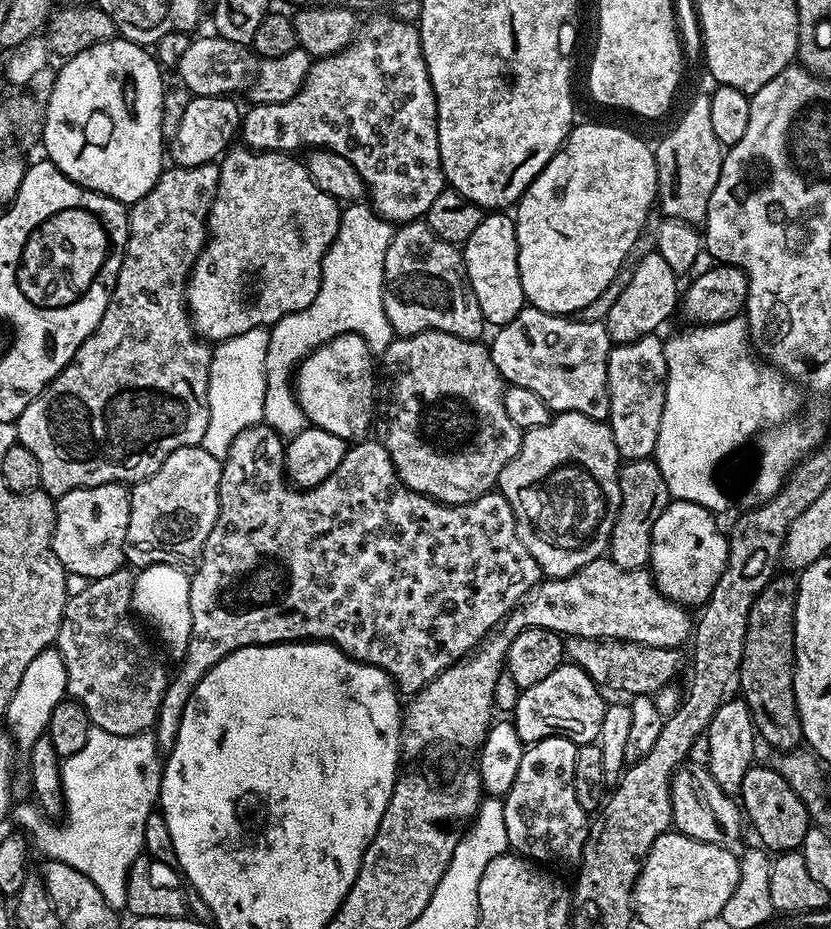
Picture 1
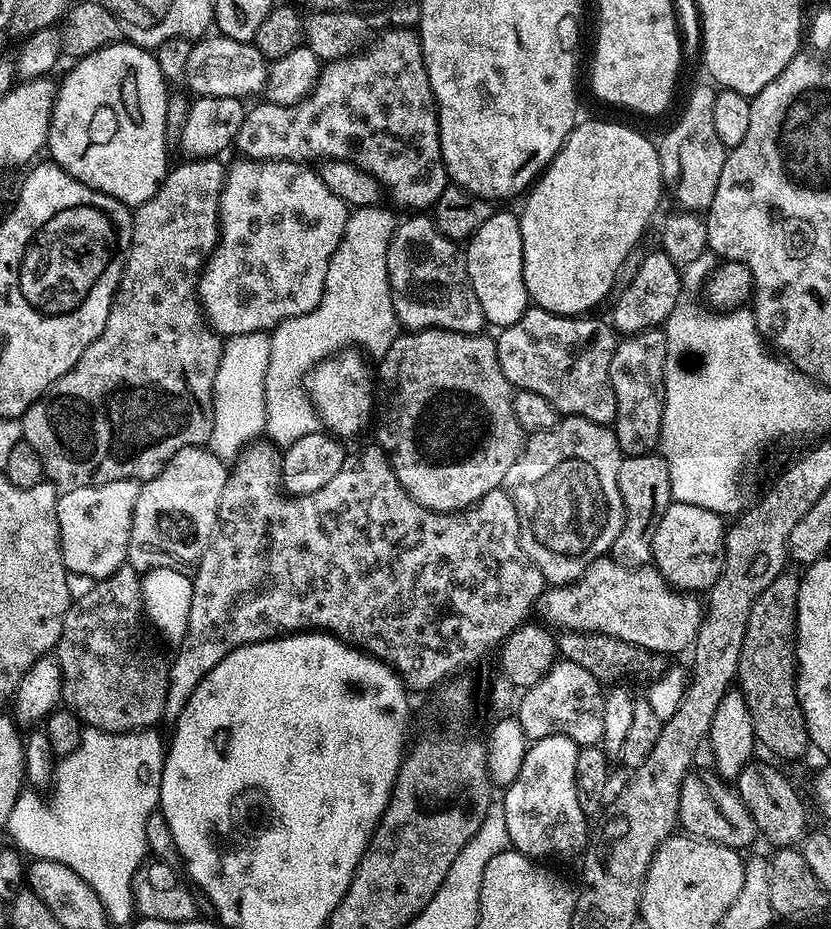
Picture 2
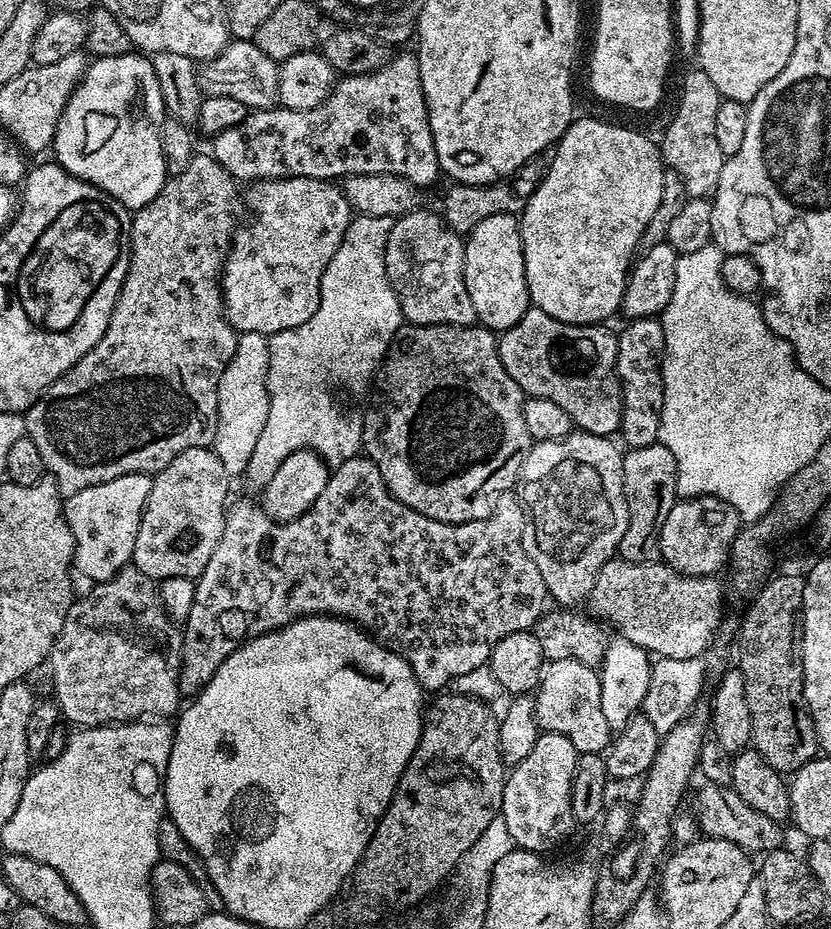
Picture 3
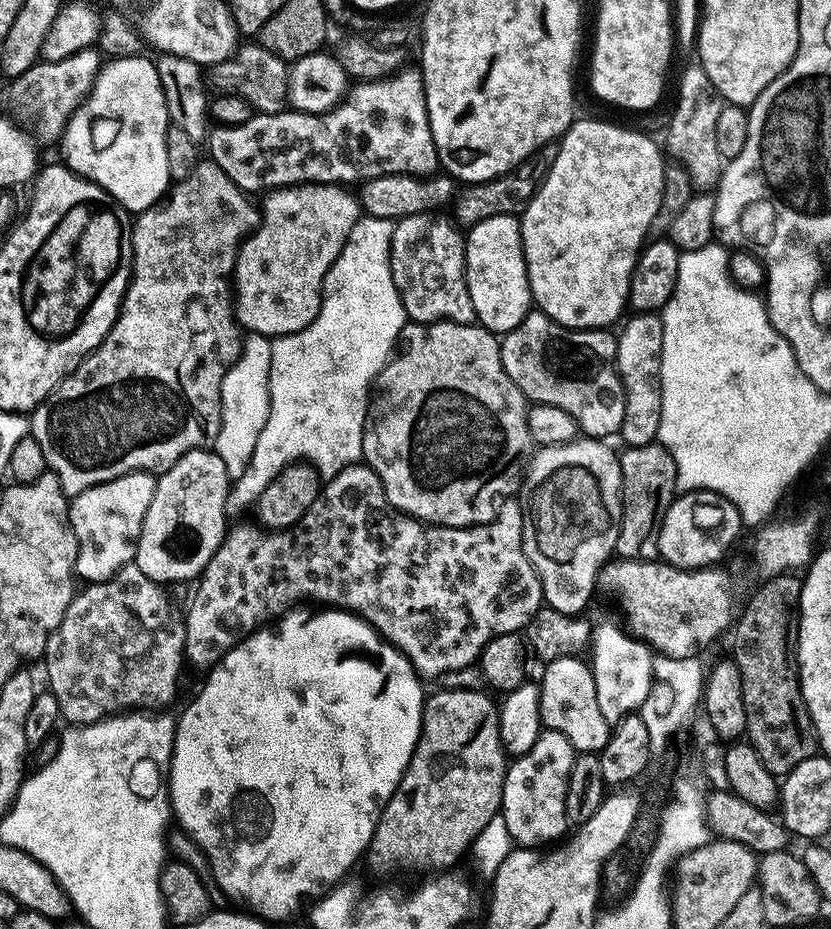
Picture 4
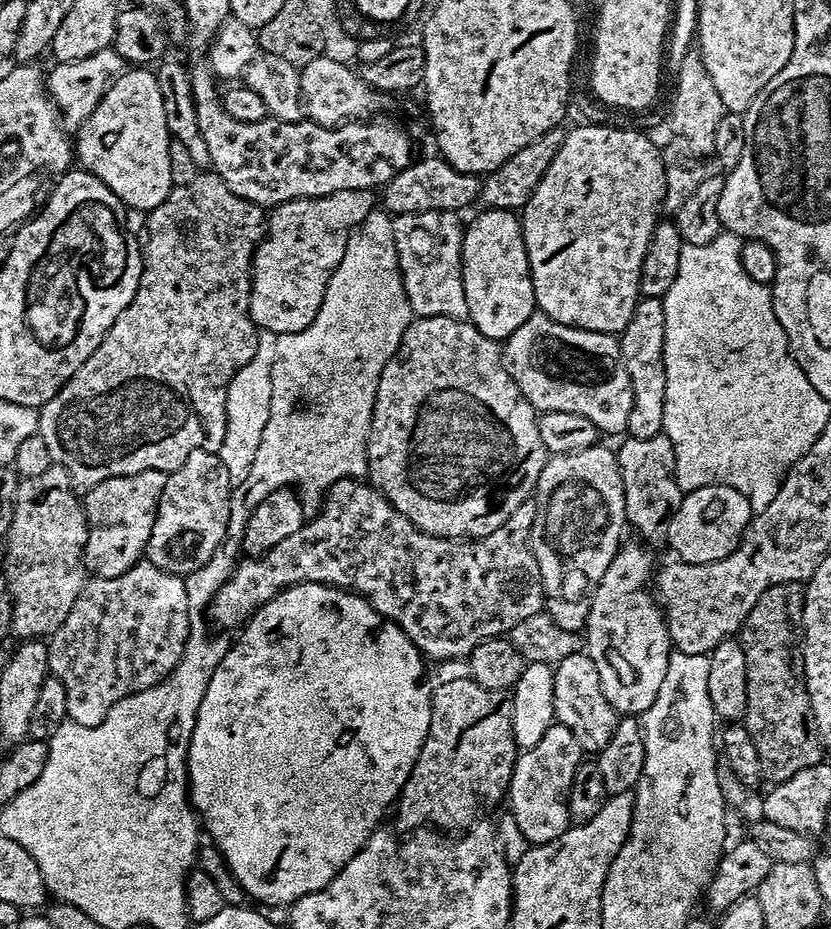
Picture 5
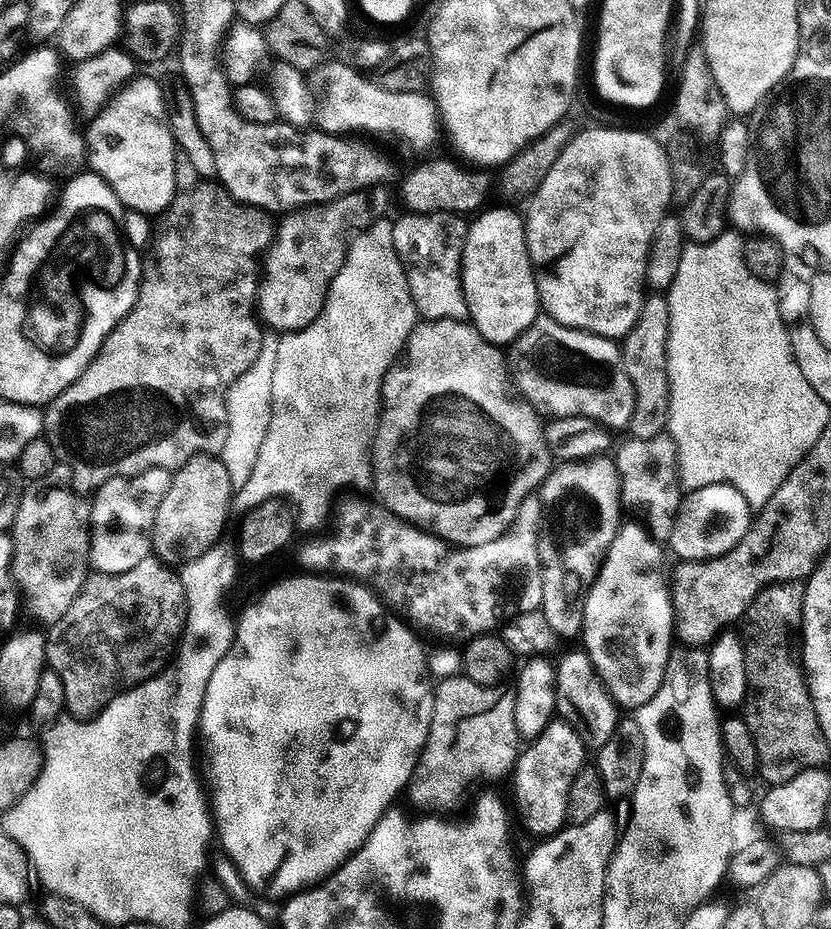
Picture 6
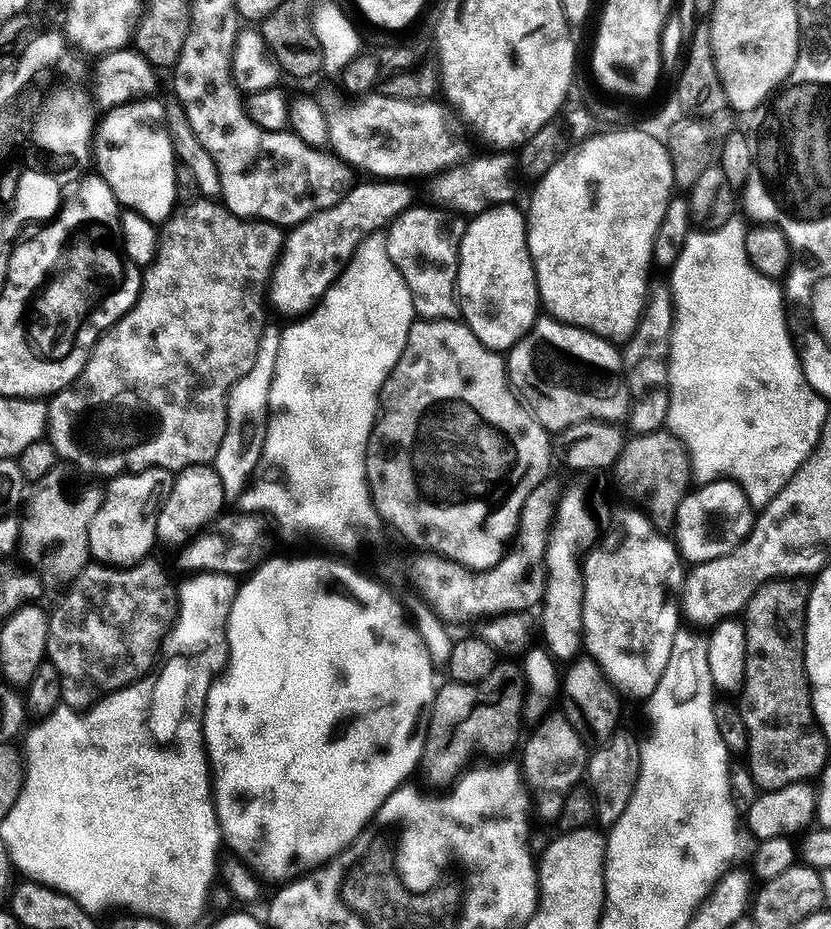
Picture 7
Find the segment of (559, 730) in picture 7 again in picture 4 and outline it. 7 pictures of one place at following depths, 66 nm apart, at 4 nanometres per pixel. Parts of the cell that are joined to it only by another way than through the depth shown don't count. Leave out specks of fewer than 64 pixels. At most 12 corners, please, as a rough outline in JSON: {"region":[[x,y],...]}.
{"region":[[544,730],[509,763],[502,815],[531,849],[569,831],[577,755]]}

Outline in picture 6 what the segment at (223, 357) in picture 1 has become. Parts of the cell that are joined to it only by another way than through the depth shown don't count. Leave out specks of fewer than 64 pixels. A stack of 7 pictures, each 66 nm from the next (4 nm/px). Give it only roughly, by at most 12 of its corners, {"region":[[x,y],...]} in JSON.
{"region":[[276,342],[228,387],[218,459],[241,488],[270,426]]}

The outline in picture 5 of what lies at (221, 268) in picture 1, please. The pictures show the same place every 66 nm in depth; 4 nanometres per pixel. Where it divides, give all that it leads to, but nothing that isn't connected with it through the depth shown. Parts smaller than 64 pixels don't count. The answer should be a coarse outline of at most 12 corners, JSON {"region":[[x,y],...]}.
{"region":[[365,190],[271,209],[252,255],[248,313],[306,330]]}

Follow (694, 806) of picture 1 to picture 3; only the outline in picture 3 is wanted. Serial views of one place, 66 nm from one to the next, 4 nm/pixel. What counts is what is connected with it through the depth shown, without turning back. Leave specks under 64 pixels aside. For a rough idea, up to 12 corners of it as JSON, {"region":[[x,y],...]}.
{"region":[[723,783],[696,792],[699,831],[749,854],[785,843],[777,821]]}

